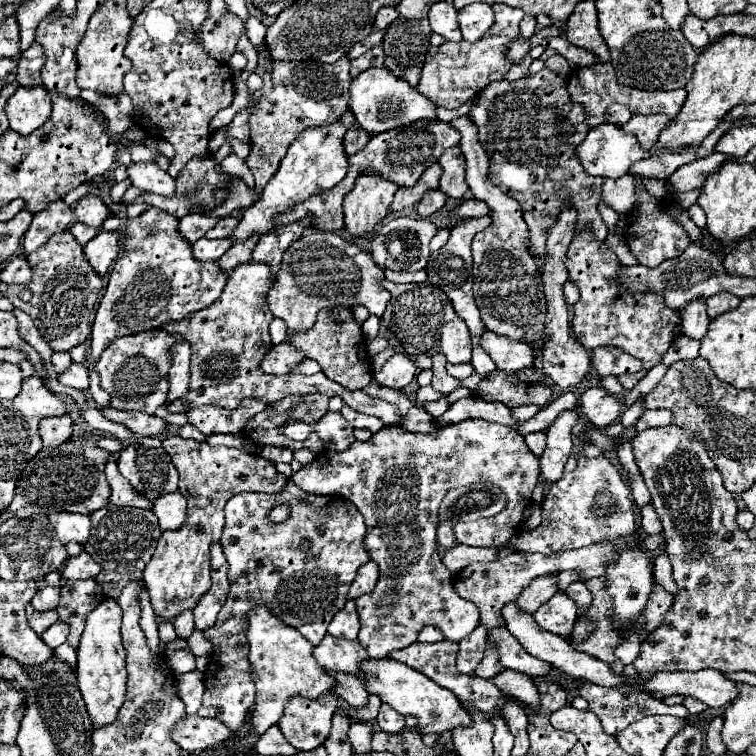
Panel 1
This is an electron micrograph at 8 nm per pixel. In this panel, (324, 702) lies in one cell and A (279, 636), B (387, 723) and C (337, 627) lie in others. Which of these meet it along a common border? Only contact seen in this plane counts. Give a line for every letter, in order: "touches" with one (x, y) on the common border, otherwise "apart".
A: touches (302, 697)
B: apart
C: apart

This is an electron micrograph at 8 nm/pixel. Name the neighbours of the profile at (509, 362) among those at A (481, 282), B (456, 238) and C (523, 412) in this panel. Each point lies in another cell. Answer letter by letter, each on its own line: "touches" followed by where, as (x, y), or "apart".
A: touches (510, 337)
B: touches (486, 351)
C: apart

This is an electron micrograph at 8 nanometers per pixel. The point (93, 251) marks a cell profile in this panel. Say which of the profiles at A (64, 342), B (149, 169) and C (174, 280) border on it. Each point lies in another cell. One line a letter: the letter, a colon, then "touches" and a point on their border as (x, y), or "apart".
A: touches (89, 263)
B: apart
C: touches (119, 251)

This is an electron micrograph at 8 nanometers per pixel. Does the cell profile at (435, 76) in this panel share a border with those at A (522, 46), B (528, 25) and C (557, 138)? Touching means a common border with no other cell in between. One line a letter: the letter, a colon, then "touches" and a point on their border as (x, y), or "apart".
A: touches (505, 49)
B: touches (519, 24)
C: touches (488, 84)

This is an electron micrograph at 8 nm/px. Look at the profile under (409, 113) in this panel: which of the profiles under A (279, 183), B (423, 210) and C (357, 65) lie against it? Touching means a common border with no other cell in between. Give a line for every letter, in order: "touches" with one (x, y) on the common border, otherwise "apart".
A: touches (352, 113)
B: apart
C: touches (367, 69)

